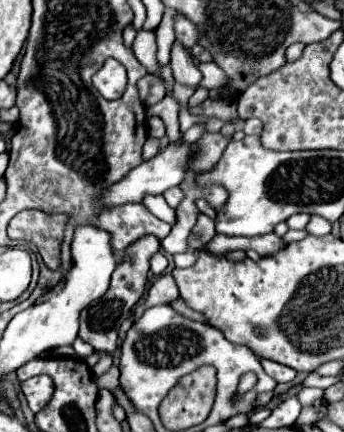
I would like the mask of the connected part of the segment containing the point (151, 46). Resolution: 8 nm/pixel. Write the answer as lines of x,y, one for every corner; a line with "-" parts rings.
139,31
135,41
133,41
133,53
139,59
139,63
143,63
143,67
147,71
155,71
157,69
157,59
155,59
155,31

